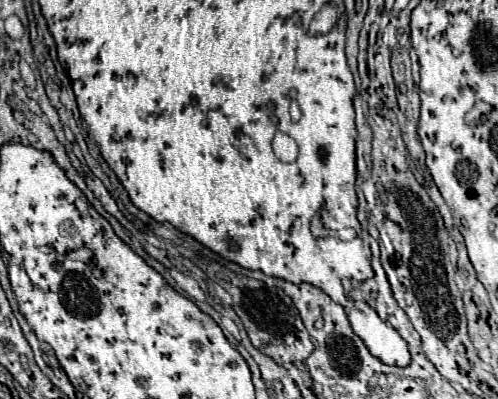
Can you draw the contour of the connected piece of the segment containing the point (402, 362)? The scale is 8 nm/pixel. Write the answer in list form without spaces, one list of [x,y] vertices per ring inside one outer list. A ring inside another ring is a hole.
[[[352,303],[350,313],[352,317],[348,319],[354,333],[364,341],[364,345],[376,359],[392,367],[410,365],[412,357],[408,351],[408,343],[392,325],[382,321],[374,309],[370,309],[366,303]]]

